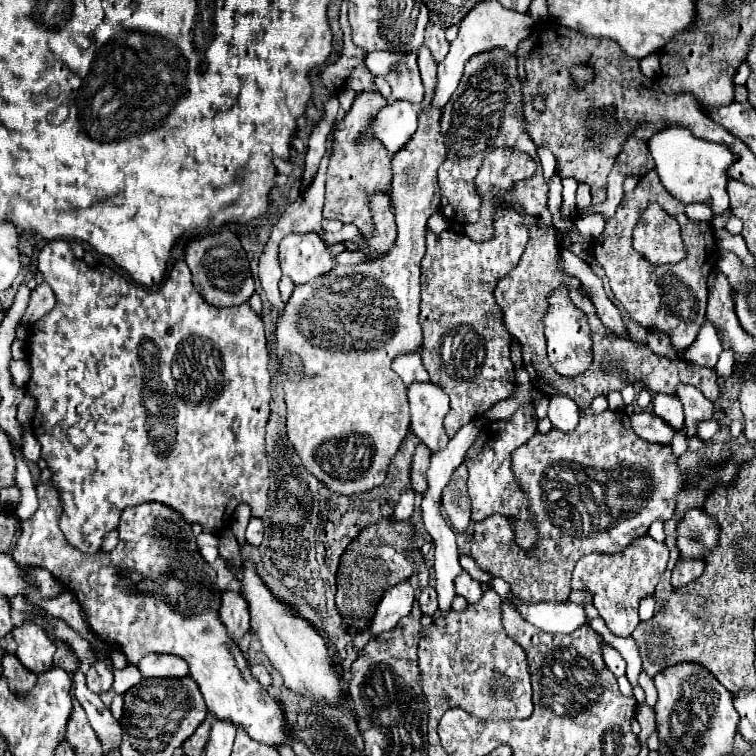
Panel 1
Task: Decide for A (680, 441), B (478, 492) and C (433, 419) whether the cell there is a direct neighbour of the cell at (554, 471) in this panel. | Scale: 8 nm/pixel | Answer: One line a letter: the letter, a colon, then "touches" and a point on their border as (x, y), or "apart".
A: touches (672, 451)
B: touches (528, 508)
C: apart

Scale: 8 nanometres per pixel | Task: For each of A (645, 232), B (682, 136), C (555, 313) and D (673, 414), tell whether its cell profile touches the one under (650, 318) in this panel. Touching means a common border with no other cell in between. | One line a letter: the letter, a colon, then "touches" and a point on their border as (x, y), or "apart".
A: touches (640, 254)
B: touches (669, 192)
C: apart
D: apart

